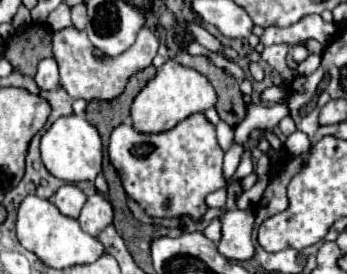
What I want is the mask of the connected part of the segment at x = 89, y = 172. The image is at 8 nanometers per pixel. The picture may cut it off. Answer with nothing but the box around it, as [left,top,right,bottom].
[39,115,103,183]

